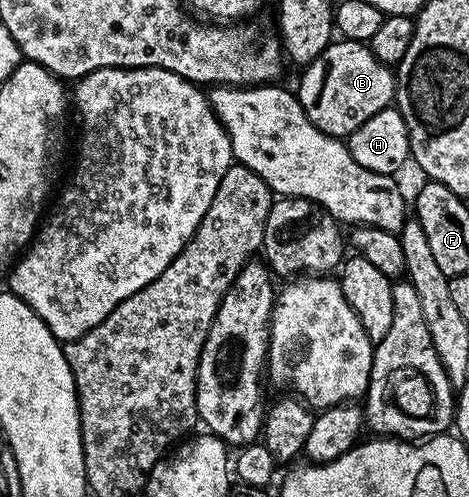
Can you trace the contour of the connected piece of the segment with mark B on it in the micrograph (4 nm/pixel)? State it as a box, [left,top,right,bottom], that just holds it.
[298,40,396,139]

